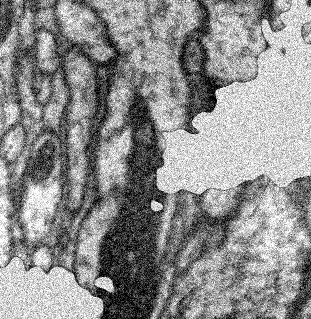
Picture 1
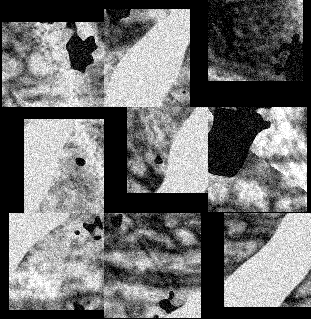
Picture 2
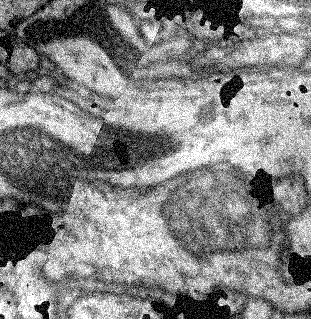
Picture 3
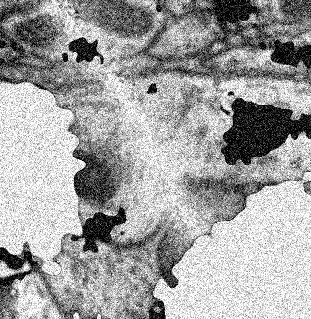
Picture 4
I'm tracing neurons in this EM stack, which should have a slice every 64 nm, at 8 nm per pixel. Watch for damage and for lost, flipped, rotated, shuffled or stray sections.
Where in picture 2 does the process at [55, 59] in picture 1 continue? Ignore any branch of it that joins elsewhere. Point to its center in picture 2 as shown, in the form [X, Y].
[237, 229]

